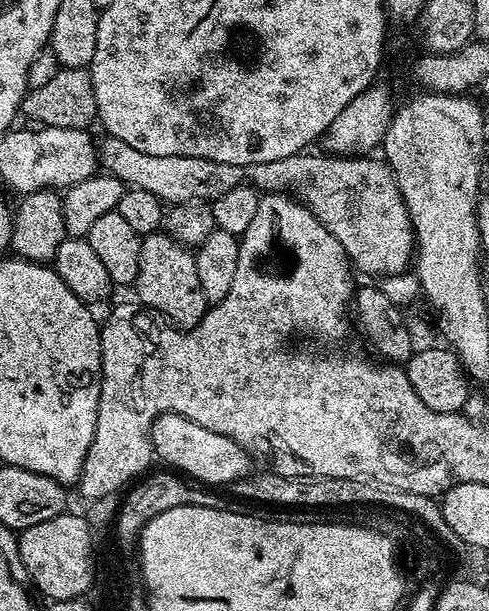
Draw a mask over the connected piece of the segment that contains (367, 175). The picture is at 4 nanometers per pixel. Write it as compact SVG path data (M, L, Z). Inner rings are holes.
M108 136L102 139L102 142L101 139L99 142L99 164L104 173L113 175L124 182L126 187L151 192L161 199L162 203L203 202L212 204L216 198L223 196L223 192L231 192L231 188L246 182L258 191L270 194L290 193L304 202L310 212L327 228L327 232L331 232L331 236L335 236L335 240L343 244L345 255L360 273L362 270L365 274L377 274L376 276L381 278L396 278L404 275L408 271L405 269L408 266L410 269L414 261L413 222L409 219L409 213L397 187L393 169L380 157L377 159L369 158L373 156L326 156L324 153L321 155L302 152L287 156L283 160L271 160L267 164L236 166L195 156L147 156L147 152L139 152L139 148L131 148L131 144L125 143L124 140Z

